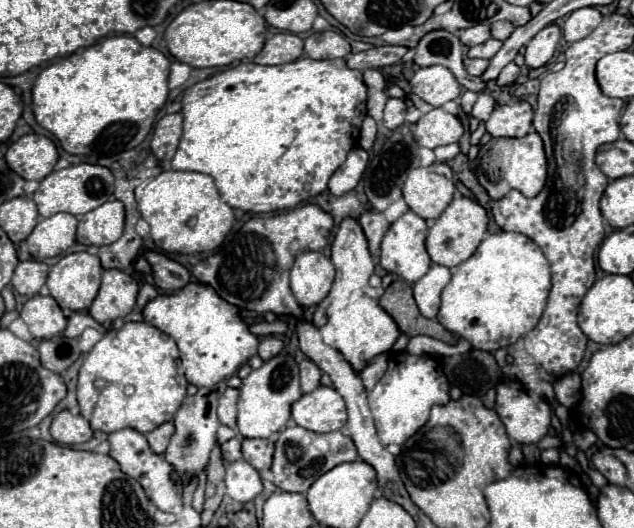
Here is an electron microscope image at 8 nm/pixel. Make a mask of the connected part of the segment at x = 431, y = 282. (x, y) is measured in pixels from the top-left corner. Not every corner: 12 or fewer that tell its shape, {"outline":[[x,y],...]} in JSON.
{"outline":[[432,264],[414,284],[414,300],[426,318],[440,308],[450,282],[446,266]]}

